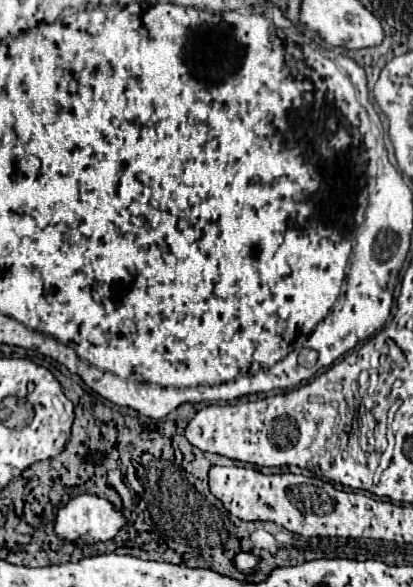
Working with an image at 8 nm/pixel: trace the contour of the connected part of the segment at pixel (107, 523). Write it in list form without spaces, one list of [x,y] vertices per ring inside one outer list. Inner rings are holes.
[[[84,494],[73,497],[57,511],[53,531],[57,537],[71,543],[81,537],[111,541],[125,525],[127,519],[123,511],[119,511],[111,501]]]

